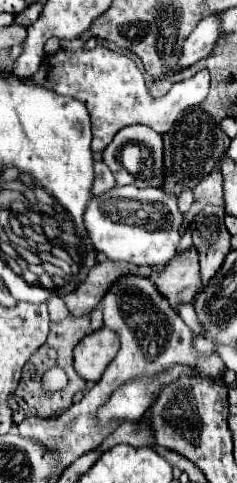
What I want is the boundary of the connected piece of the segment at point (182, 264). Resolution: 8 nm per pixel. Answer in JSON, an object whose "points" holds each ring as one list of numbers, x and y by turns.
{"points":[[190,246,188,250,176,254,158,276,152,276,152,280,174,306,178,306,178,302,192,302,202,288,196,246]]}

